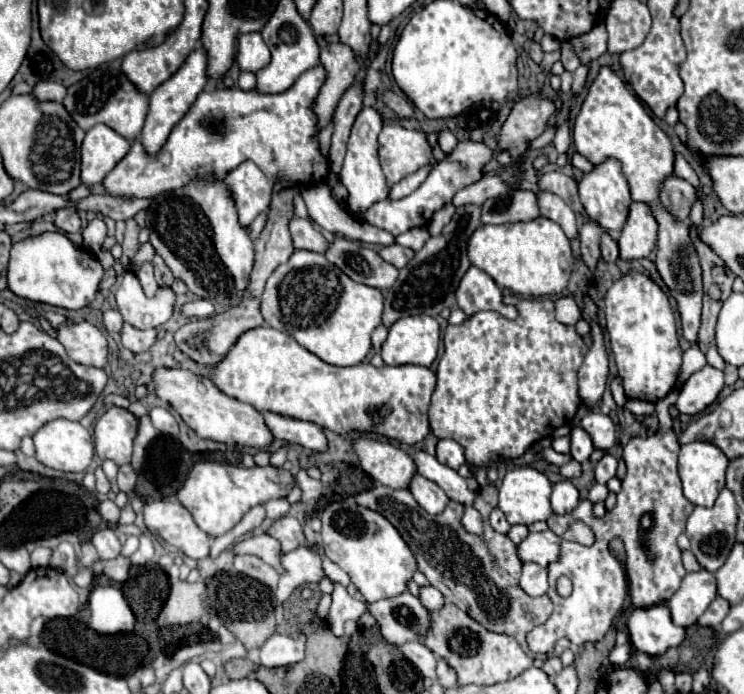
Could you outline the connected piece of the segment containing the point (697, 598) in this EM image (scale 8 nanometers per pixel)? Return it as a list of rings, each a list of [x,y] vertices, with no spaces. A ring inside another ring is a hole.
[[[707,570],[689,572],[683,578],[681,588],[667,602],[673,624],[683,626],[683,628],[693,626],[697,622],[697,618],[713,602],[715,596],[717,596],[717,588],[715,588],[715,578],[711,572],[707,572]]]

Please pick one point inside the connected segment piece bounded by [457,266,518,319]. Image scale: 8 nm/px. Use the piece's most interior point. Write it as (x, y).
(477, 291)

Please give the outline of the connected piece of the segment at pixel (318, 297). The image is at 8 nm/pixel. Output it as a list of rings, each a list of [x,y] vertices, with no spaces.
[[[295,250],[291,254],[291,266],[289,264],[277,266],[271,278],[267,280],[261,302],[261,314],[271,328],[293,336],[303,348],[307,348],[323,362],[333,366],[355,366],[361,364],[371,350],[371,332],[381,324],[383,296],[377,288],[369,288],[365,284],[353,282],[323,254],[309,250]]]

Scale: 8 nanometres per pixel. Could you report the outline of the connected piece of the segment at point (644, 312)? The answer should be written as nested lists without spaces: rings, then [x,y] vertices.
[[[629,272],[609,288],[605,298],[605,318],[611,352],[627,398],[647,402],[665,398],[677,382],[683,354],[669,298],[645,274]]]

